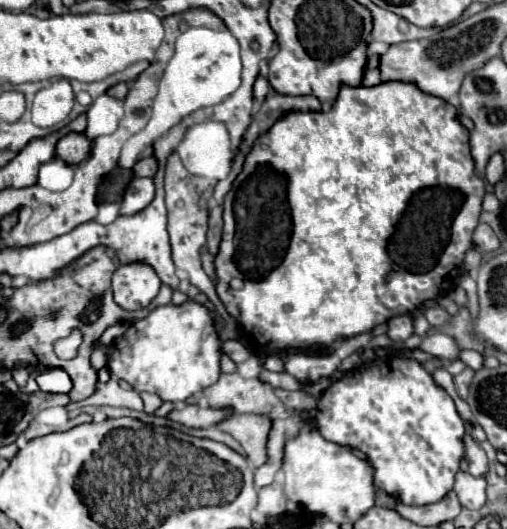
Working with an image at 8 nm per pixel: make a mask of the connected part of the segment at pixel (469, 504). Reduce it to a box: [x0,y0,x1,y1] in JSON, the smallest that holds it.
[453,471,487,511]

